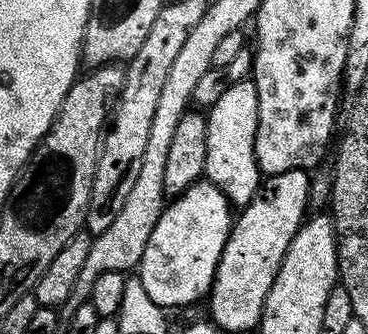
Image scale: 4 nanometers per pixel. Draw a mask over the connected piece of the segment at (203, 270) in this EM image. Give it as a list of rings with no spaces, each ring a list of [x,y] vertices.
[[[206,180],[194,182],[178,198],[172,198],[164,205],[161,220],[157,220],[157,228],[153,228],[149,244],[145,244],[145,256],[141,256],[137,267],[137,276],[154,304],[164,308],[191,306],[198,298],[206,299],[210,295],[217,264],[221,260],[221,252],[225,248],[225,240],[231,231],[232,221],[231,203],[217,187]]]

